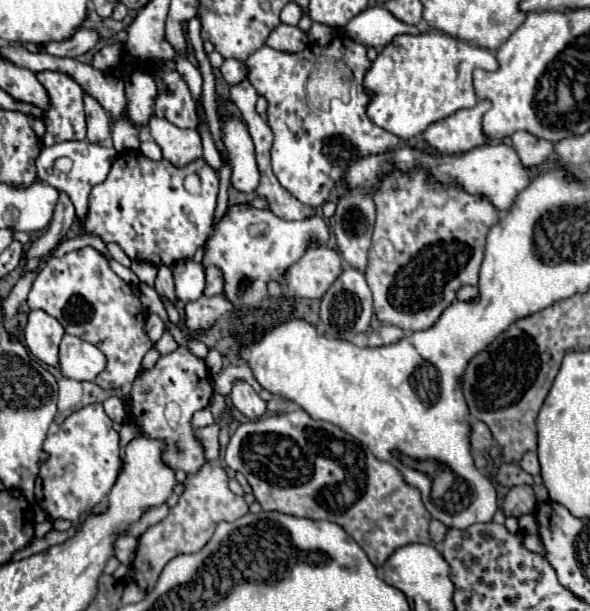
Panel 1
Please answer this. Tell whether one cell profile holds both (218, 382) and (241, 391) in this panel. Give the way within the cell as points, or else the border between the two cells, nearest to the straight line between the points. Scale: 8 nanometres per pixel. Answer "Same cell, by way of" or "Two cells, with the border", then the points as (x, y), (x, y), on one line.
Two cells, with the border (230, 398), (233, 390), (233, 385), (235, 385), (237, 381), (246, 381), (249, 385), (251, 385), (251, 387), (256, 392), (258, 392)

